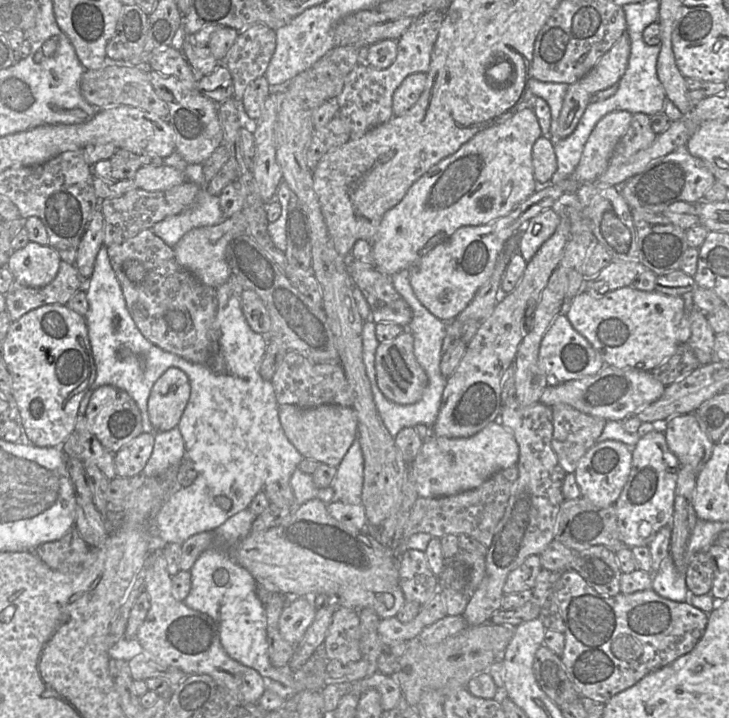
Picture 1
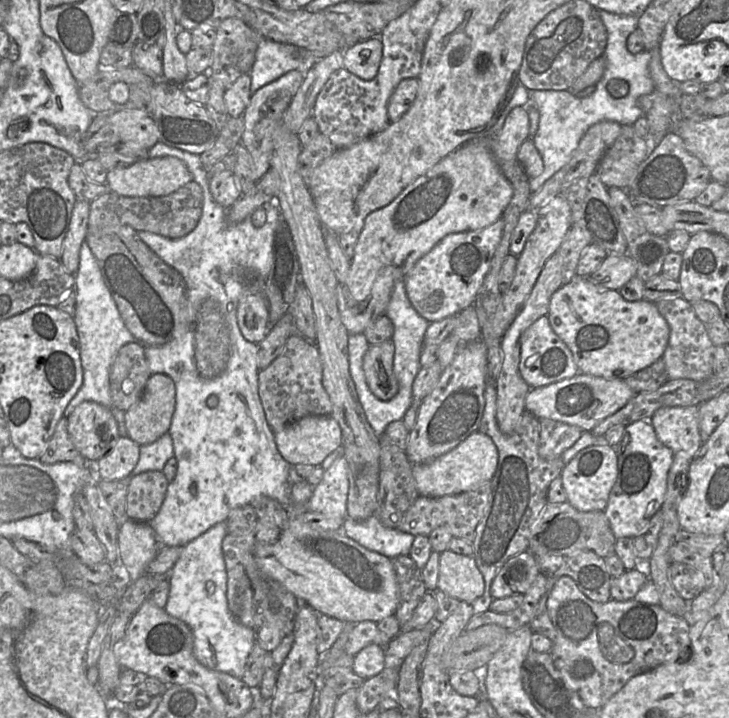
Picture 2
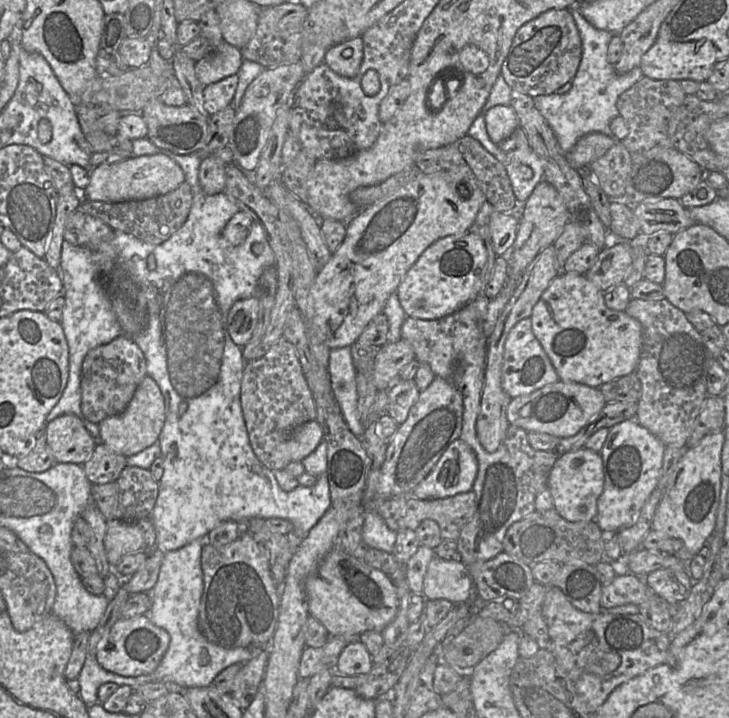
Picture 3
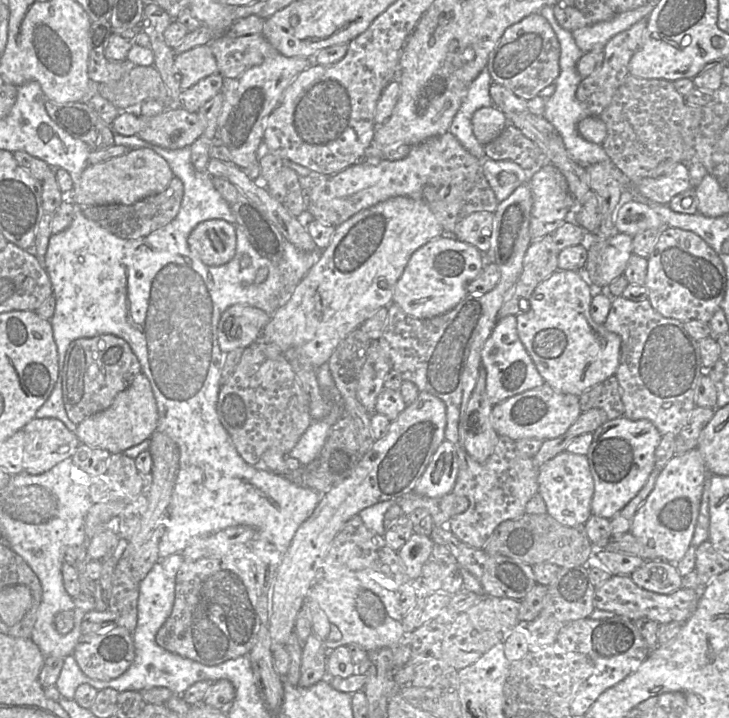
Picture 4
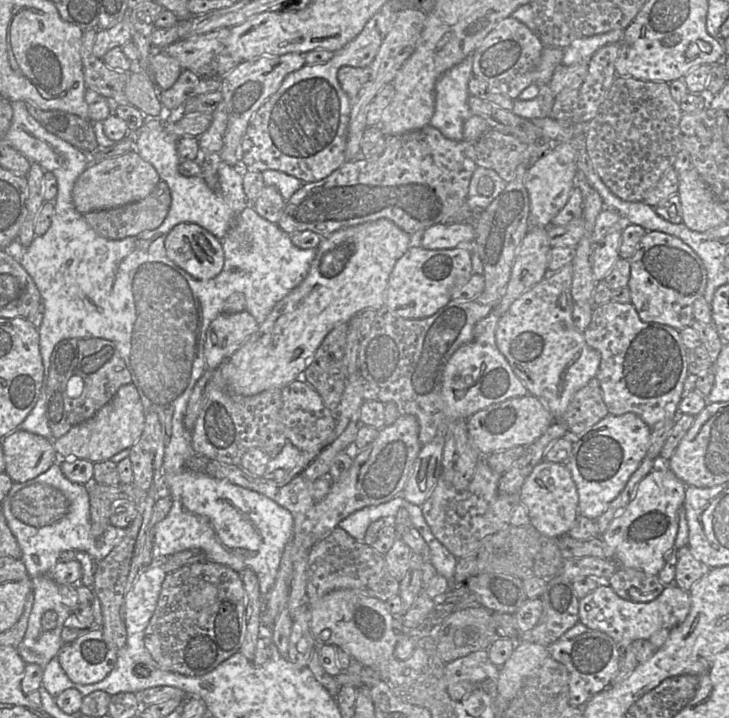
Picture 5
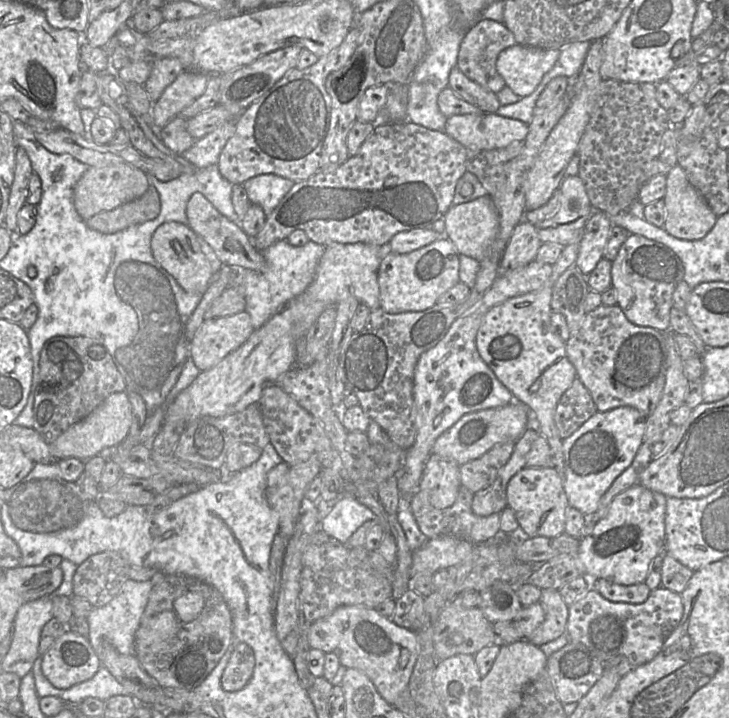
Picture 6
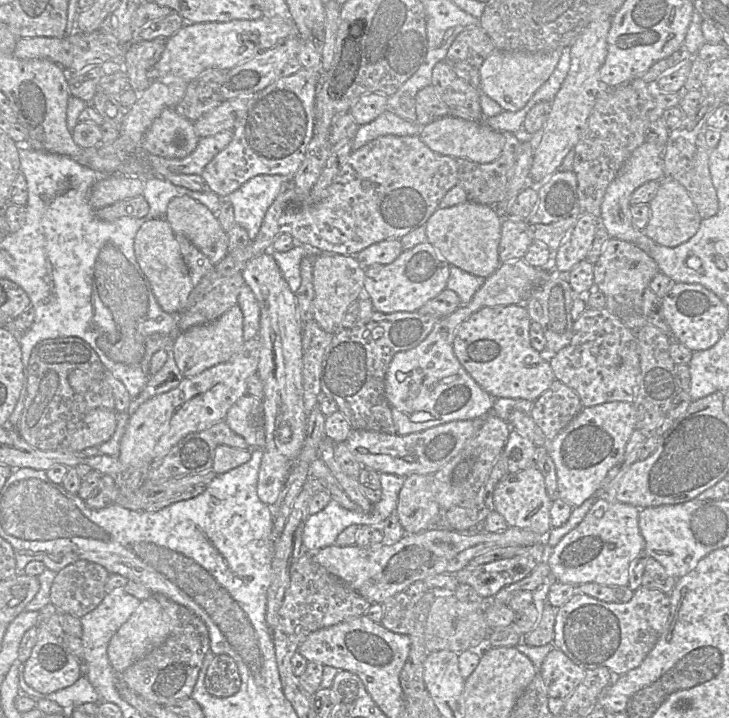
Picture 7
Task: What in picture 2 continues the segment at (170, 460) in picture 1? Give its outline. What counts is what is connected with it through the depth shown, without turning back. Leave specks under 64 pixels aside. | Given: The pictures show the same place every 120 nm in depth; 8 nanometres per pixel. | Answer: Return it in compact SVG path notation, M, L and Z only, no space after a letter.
M166 433L156 441L140 447L139 459L130 477L146 471L162 472L164 465L172 457L174 457L172 438Z

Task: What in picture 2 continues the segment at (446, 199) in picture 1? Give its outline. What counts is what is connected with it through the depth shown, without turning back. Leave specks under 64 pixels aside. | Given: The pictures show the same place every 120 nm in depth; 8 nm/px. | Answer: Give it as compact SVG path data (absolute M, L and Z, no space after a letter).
M513 108L496 136L486 137L487 140L475 139L464 144L405 186L391 203L371 212L365 218L345 281L339 282L337 286L340 318L350 335L363 333L375 318L386 311L395 283L404 279L413 265L445 236L483 229L502 216L512 199L513 187L498 162L517 160L519 147L530 138L529 126L528 108Z

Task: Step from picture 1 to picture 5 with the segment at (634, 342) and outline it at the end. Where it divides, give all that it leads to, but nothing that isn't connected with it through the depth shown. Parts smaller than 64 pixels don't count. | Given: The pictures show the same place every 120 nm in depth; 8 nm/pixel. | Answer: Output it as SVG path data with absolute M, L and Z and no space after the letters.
M572 263L555 272L547 272L546 277L523 293L500 317L495 333L497 347L516 376L526 387L529 395L535 396L549 410L555 421L563 421L572 398L595 379L601 362L599 353L586 343L583 332L575 327L574 300L571 294L572 276Z

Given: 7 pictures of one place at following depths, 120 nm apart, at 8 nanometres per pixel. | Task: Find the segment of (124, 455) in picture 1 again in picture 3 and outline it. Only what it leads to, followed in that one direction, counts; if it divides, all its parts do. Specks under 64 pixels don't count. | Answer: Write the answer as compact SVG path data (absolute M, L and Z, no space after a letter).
M98 443L90 458L82 464L85 475L92 485L115 482L127 466L127 457L114 453Z

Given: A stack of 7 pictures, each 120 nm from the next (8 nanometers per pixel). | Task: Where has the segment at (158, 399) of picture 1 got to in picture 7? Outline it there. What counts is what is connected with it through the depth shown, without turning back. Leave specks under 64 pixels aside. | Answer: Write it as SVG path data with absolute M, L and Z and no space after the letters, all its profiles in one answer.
M94 409L78 423L59 447L76 451L98 447L111 439L116 427L117 412L115 410Z

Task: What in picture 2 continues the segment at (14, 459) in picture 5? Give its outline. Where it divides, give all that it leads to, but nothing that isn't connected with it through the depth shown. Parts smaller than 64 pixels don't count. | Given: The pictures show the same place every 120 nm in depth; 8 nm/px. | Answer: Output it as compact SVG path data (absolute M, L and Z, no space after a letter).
M92 401L75 407L67 417L67 432L75 448L88 461L103 457L121 437L113 409Z

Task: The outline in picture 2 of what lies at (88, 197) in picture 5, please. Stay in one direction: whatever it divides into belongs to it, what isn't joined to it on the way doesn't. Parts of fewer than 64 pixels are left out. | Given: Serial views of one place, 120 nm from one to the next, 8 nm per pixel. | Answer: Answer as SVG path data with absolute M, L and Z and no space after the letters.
M171 156L147 158L136 161L126 168L109 170L106 185L110 192L128 197L161 197L169 195L193 179L186 165Z

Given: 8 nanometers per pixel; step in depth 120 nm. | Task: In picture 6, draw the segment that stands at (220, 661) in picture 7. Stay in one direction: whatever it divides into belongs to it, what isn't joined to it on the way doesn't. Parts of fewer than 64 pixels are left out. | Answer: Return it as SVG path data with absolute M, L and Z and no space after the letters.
M232 643L231 657L223 671L221 686L223 690L232 692L242 689L250 680L255 667L252 648L246 643Z

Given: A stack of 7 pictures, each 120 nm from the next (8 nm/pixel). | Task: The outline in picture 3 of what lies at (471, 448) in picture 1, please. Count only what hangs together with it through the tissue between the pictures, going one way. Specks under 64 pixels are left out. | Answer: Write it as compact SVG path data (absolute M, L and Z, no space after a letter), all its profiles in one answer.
M458 439L447 447L429 474L413 489L412 495L434 500L469 492L477 472L476 455L467 443Z

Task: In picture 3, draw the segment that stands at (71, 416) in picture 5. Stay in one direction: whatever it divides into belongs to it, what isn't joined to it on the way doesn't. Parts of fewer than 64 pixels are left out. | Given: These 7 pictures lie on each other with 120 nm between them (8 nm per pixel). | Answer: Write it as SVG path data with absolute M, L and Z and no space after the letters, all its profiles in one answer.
M127 336L116 337L109 343L91 349L84 357L81 366L80 416L85 422L96 424L121 413L146 375L144 354Z

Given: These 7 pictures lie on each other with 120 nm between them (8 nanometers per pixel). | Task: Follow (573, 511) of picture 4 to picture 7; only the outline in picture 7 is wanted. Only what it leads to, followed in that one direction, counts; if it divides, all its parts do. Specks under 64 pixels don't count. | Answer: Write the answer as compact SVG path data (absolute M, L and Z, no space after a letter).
M534 467L506 475L494 491L494 511L500 513L509 527L547 535L552 529L550 508L553 499L548 495L543 474Z

